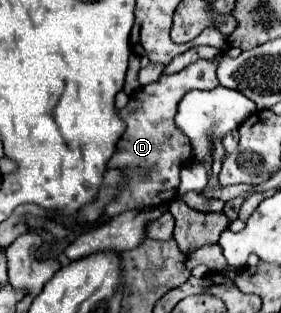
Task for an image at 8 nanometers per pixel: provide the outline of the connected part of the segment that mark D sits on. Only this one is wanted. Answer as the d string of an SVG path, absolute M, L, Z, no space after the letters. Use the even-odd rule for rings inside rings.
M198 60L186 66L178 74L162 76L160 80L148 86L142 86L138 92L130 96L130 102L126 104L126 108L118 112L120 120L126 124L126 130L116 144L116 152L106 164L106 168L124 170L124 174L128 176L128 182L122 188L122 200L116 200L104 206L106 216L116 216L124 210L132 210L140 206L166 204L176 198L176 192L180 186L180 164L186 164L190 158L190 142L188 138L178 134L174 126L176 106L188 90L192 88L210 90L216 86L218 86L216 60ZM126 168L134 168L134 174L132 170L126 170ZM148 170L150 170L150 178L146 178Z

